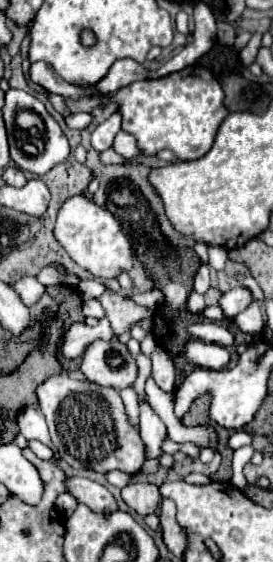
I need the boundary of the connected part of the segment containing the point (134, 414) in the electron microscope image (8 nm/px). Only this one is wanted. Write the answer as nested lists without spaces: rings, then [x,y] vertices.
[[[126,387],[120,391],[120,397],[124,401],[124,407],[126,407],[126,413],[130,415],[130,423],[138,425],[138,395],[134,391],[134,387]]]

